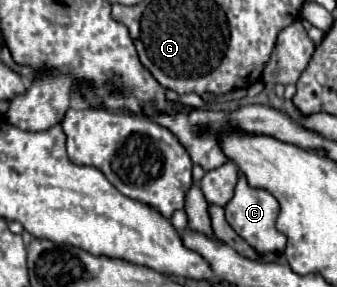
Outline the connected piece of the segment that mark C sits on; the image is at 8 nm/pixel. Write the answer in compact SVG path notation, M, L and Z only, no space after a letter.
M240 174L238 182L236 182L236 188L234 188L234 198L224 208L226 208L226 220L228 220L228 224L252 248L256 248L262 254L266 254L266 252L278 252L278 254L282 254L284 252L284 248L286 248L286 236L276 230L276 218L278 218L278 212L280 212L280 204L278 204L278 200L268 190L248 186L248 180L244 178L244 174Z

